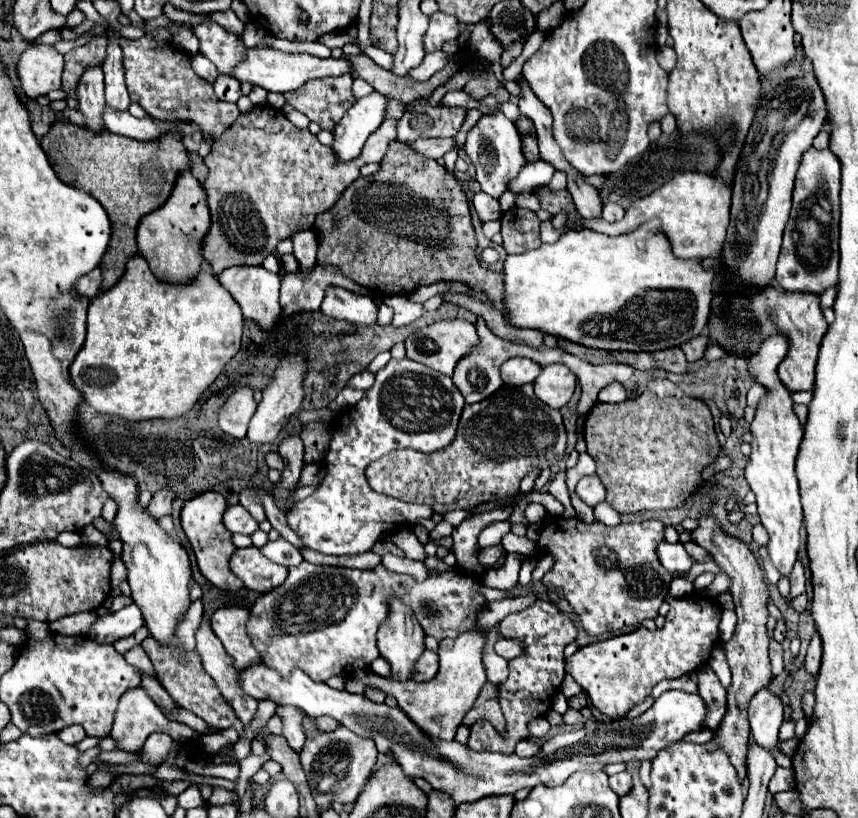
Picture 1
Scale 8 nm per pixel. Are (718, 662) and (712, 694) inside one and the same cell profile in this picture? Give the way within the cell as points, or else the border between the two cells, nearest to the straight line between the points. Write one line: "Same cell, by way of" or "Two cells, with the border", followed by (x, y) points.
Two cells, with the border (707, 664), (711, 665), (713, 672), (715, 672), (717, 678), (719, 678), (721, 684), (726, 689)

